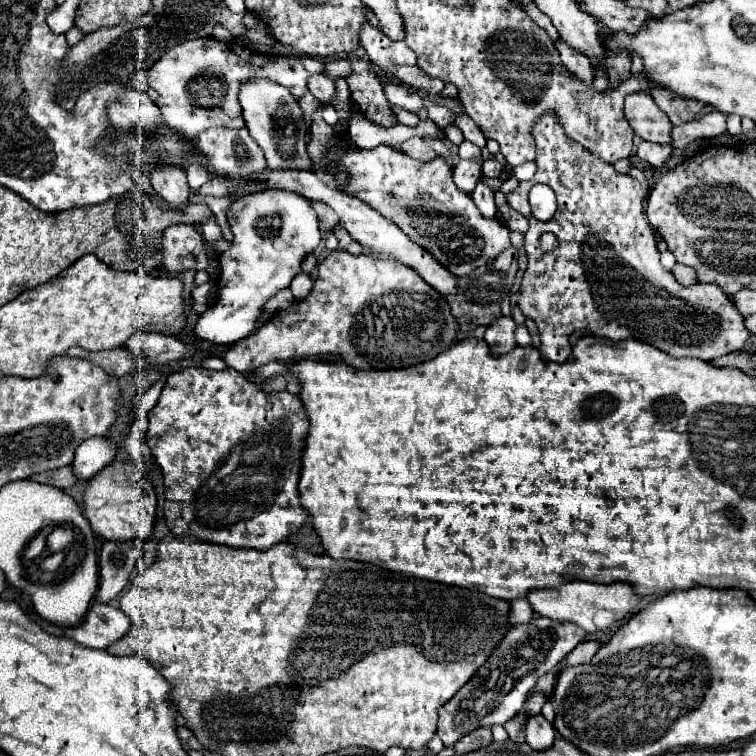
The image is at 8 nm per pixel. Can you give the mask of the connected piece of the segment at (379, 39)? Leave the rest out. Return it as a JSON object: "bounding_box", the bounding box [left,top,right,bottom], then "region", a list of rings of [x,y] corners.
{"bounding_box":[358,21,416,69],"region":[[[368,21],[362,25],[358,41],[378,69],[416,65],[416,53],[404,41],[388,41],[388,37],[384,37],[384,33],[380,33],[380,29],[372,27]]]}

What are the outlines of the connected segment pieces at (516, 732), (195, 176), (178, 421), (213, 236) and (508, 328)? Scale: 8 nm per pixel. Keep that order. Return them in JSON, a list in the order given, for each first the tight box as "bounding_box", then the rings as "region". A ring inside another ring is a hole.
[{"bounding_box":[504,693,546,743],"region":[[[534,693],[532,699],[526,703],[526,707],[524,707],[518,715],[514,715],[510,721],[504,723],[504,729],[506,729],[508,735],[510,735],[510,741],[514,741],[514,743],[524,743],[524,725],[526,725],[526,719],[528,719],[530,713],[534,713],[532,703],[534,703],[534,701],[542,701],[542,697],[546,697],[546,695],[544,695],[544,693]]]},{"bounding_box":[186,163,208,191],"region":[[[192,163],[186,173],[188,173],[190,187],[192,187],[194,191],[198,191],[198,189],[204,185],[204,181],[208,181],[208,173],[206,173],[200,165],[196,165],[196,163]]]},{"bounding_box":[148,367,308,551],"region":[[[190,367],[190,369],[182,369],[178,373],[172,373],[160,393],[160,399],[156,403],[156,407],[150,411],[148,415],[150,419],[150,427],[148,427],[148,447],[152,449],[154,459],[158,461],[158,465],[162,467],[162,475],[164,475],[164,485],[166,485],[166,503],[164,503],[164,519],[168,529],[174,535],[192,535],[198,537],[202,541],[210,541],[210,543],[224,543],[228,547],[248,547],[248,549],[256,549],[256,551],[266,551],[272,545],[284,541],[288,535],[298,533],[302,529],[302,525],[308,519],[308,511],[300,505],[300,497],[298,497],[298,479],[300,479],[300,467],[302,467],[302,451],[304,451],[304,443],[308,437],[308,415],[304,411],[304,405],[300,401],[298,395],[292,395],[288,391],[280,391],[280,393],[266,393],[258,387],[254,387],[250,381],[240,373],[236,373],[234,369],[224,369],[224,371],[208,371],[208,369],[198,369],[198,367]]]},{"bounding_box":[200,219,222,243],"region":[[[210,219],[210,221],[202,223],[200,229],[202,229],[202,235],[208,243],[216,243],[216,241],[222,239],[222,231],[220,231],[220,225],[216,223],[216,219]]]},{"bounding_box":[484,317,516,353],"region":[[[500,317],[496,319],[488,329],[486,329],[486,335],[484,335],[484,341],[488,343],[488,347],[492,349],[492,353],[508,353],[516,347],[516,341],[514,341],[514,329],[516,329],[516,323],[512,321],[512,317]]]}]

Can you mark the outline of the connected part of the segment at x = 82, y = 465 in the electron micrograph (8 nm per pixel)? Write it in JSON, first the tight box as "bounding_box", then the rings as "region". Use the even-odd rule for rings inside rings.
{"bounding_box":[74,437,118,481],"region":[[[90,437],[78,449],[74,457],[74,473],[78,479],[86,481],[94,477],[102,467],[106,467],[118,451],[118,445],[108,437]]]}

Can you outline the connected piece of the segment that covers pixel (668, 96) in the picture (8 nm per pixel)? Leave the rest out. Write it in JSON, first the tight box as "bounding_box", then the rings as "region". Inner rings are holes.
{"bounding_box":[650,89,694,125],"region":[[[650,89],[650,95],[656,101],[656,105],[668,115],[672,125],[682,125],[682,123],[694,119],[686,109],[686,99],[684,97],[674,95],[668,89]]]}

